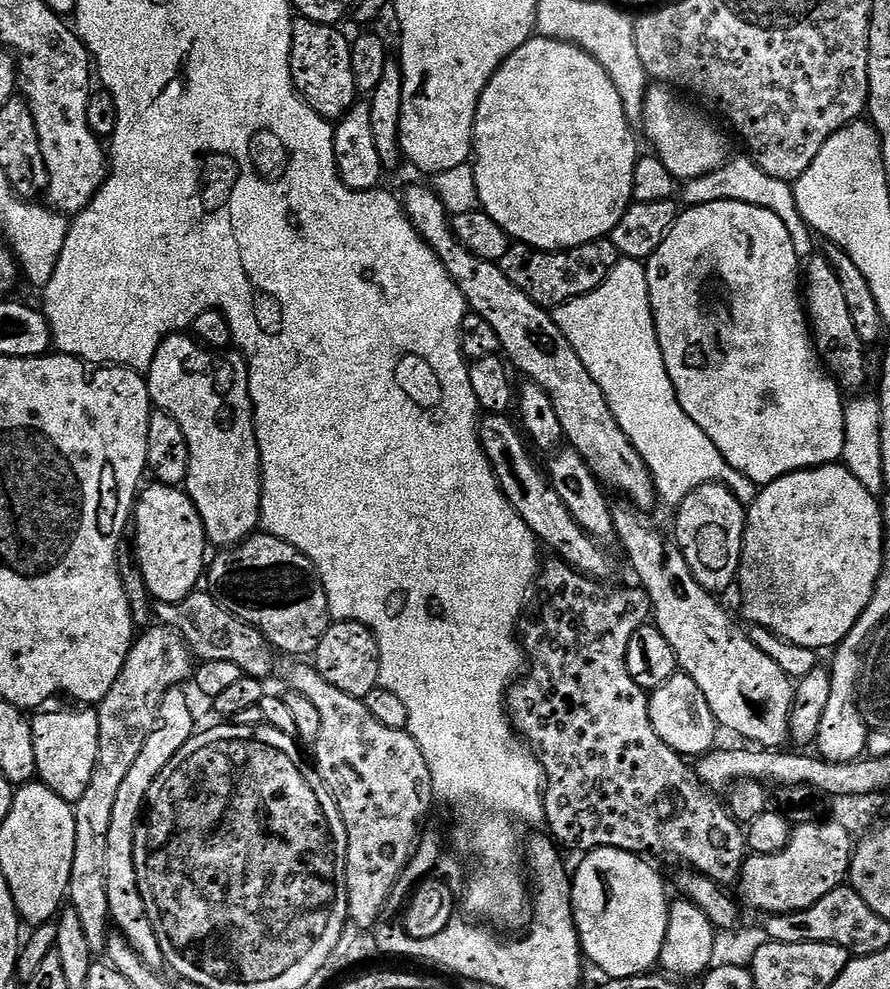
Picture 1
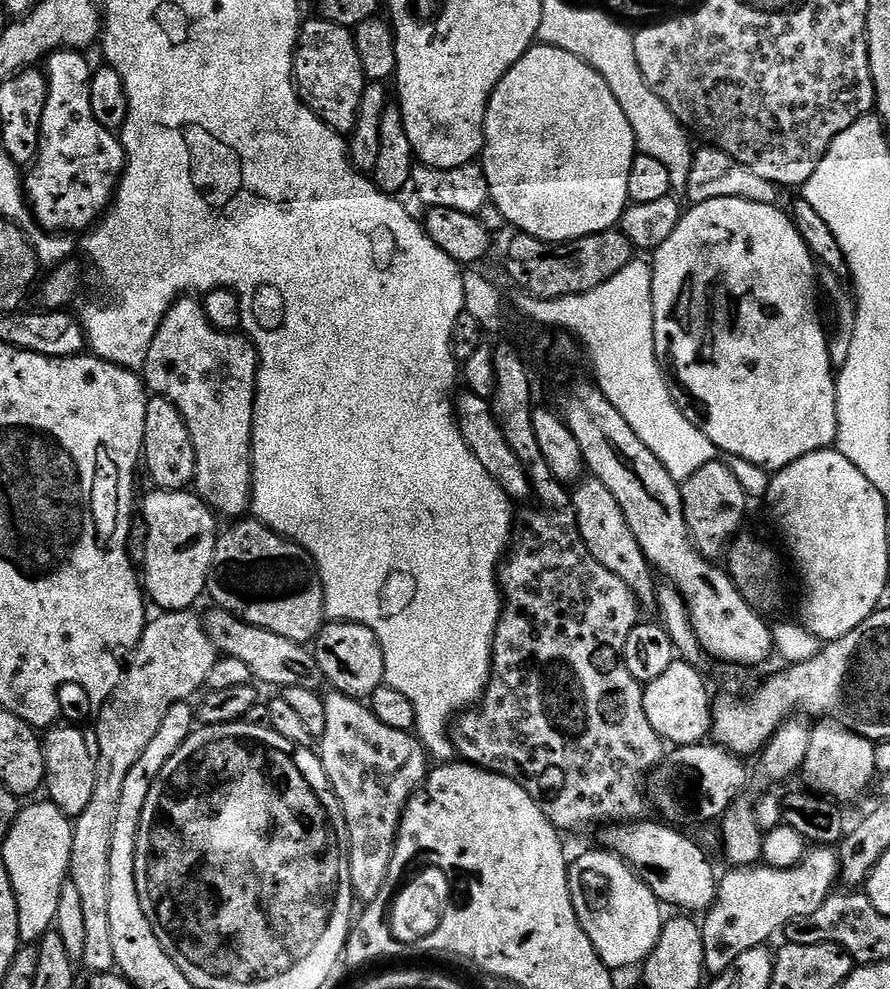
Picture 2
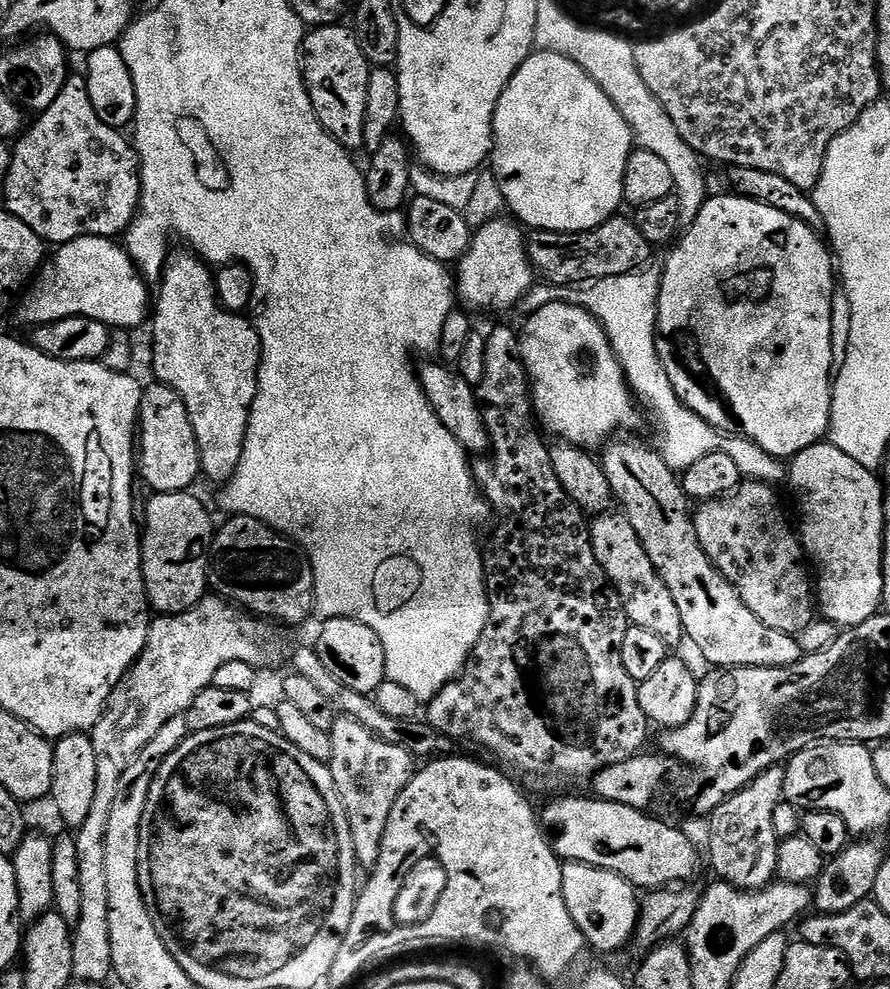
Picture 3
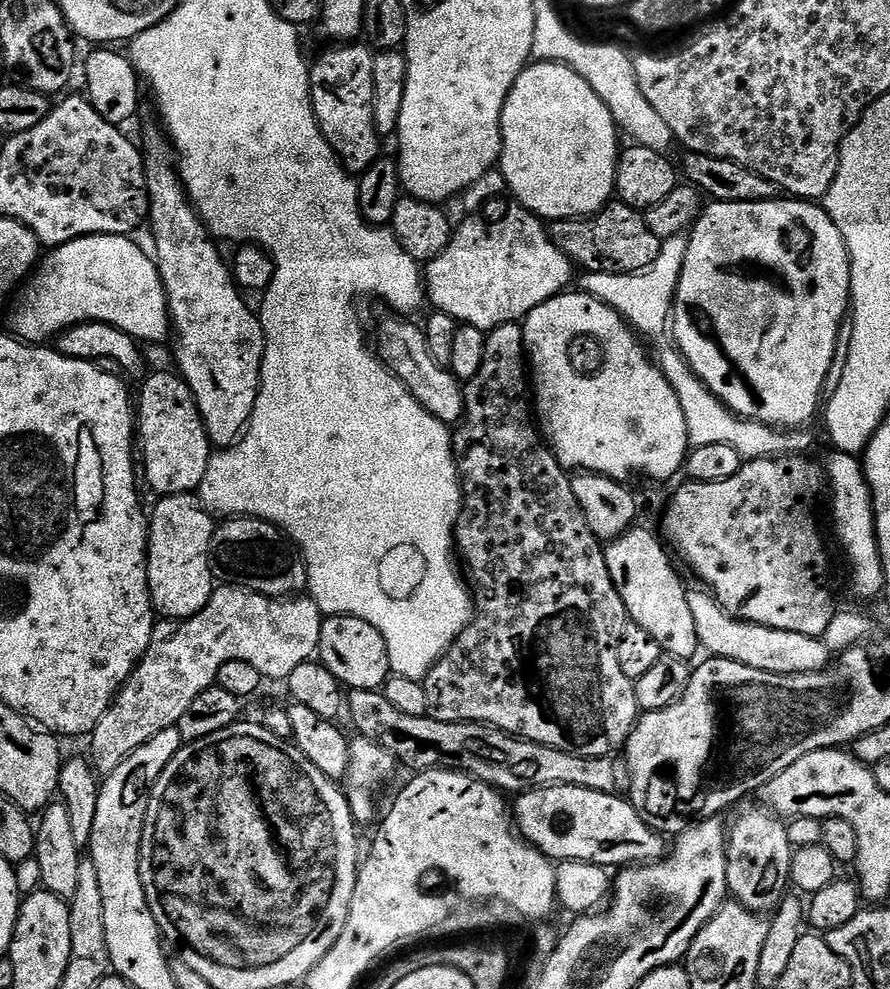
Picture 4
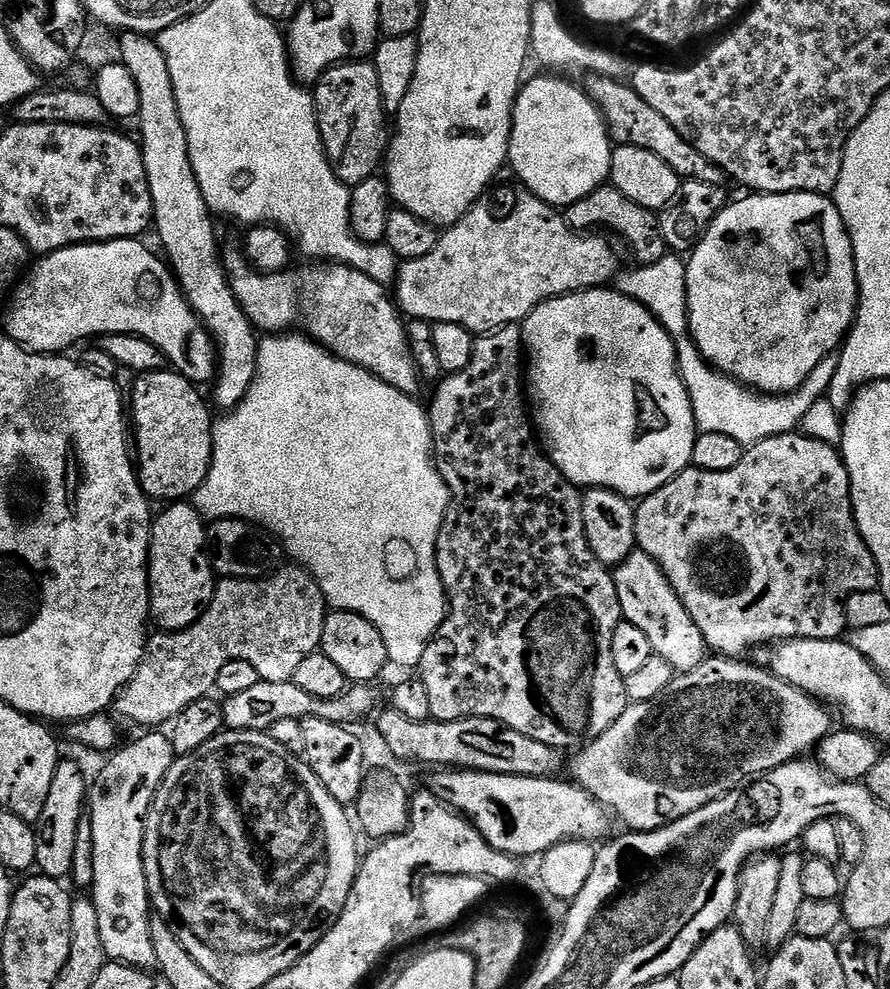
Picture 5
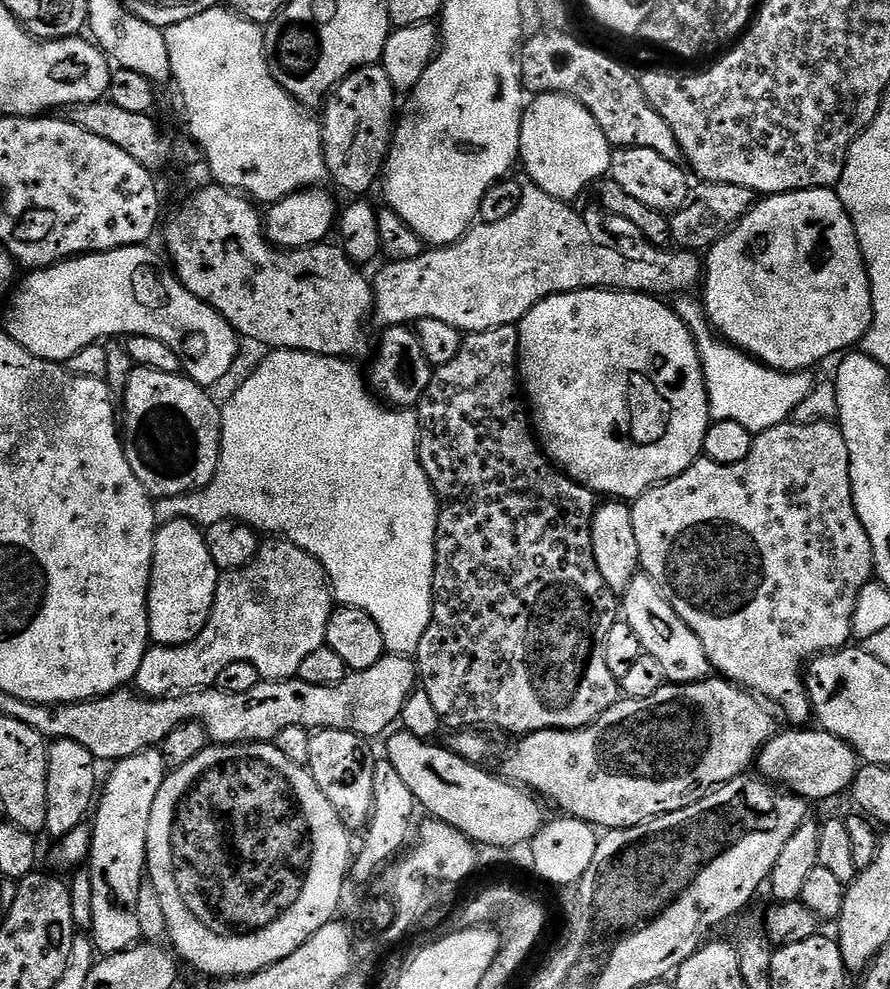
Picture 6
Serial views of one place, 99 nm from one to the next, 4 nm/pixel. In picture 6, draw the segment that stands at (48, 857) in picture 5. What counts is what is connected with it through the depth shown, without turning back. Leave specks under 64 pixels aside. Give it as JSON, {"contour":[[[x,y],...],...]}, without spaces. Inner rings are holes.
{"contour":[[[53,740],[48,744],[48,777],[46,778],[46,826],[44,832],[59,838],[81,827],[89,819],[98,800],[98,761],[86,746],[73,740]]]}

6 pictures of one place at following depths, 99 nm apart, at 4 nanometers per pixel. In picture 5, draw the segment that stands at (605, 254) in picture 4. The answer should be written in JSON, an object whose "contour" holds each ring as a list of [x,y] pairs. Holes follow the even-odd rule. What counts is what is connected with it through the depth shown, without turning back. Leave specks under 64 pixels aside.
{"contour":[[[610,182],[601,184],[586,198],[569,204],[563,209],[562,215],[575,232],[588,234],[593,230],[603,230],[605,233],[613,232],[614,235],[621,236],[628,243],[637,265],[653,264],[669,255],[670,249],[666,238],[662,238],[657,213],[651,212],[646,206],[638,206],[638,202],[630,202],[630,198],[626,198],[626,194],[622,194],[622,190],[618,190]]]}

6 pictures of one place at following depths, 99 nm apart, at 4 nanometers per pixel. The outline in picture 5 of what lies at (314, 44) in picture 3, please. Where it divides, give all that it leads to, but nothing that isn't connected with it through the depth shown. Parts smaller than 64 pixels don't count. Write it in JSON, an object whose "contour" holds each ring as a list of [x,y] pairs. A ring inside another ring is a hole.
{"contour":[[[367,59],[336,64],[328,72],[322,73],[316,81],[314,99],[316,121],[324,143],[324,153],[332,164],[334,174],[338,174],[341,182],[349,186],[361,184],[366,182],[366,178],[377,175],[385,163],[390,143],[390,120],[384,111],[382,90],[378,90],[378,70],[374,70],[374,66]]]}

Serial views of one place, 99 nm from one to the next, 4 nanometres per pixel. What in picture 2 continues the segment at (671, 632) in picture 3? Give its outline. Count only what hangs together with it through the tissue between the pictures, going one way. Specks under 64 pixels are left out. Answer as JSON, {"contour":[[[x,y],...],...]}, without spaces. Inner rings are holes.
{"contour":[[[584,478],[577,484],[580,485],[576,489],[573,487],[570,492],[572,511],[576,513],[576,525],[582,542],[586,542],[586,550],[590,550],[596,561],[610,570],[610,574],[618,574],[622,582],[630,586],[641,605],[655,605],[658,580],[646,554],[642,554],[642,546],[638,546],[638,538],[634,538],[626,522],[626,514],[622,514],[622,506],[618,506],[614,494],[610,494],[610,490],[606,490],[606,486],[598,479]]]}

